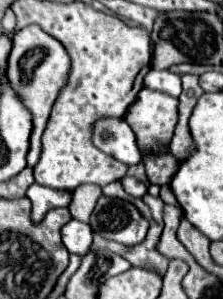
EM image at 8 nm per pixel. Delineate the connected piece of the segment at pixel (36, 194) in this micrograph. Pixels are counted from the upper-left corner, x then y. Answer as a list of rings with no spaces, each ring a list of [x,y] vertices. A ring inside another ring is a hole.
[[[33,184],[33,186],[27,190],[27,196],[29,196],[29,200],[33,202],[33,212],[31,212],[33,222],[41,222],[43,216],[45,216],[51,208],[68,207],[72,199],[72,192],[53,190],[53,188]]]

